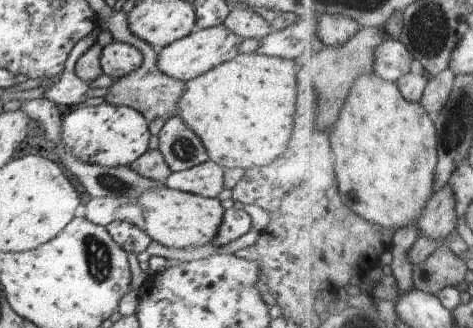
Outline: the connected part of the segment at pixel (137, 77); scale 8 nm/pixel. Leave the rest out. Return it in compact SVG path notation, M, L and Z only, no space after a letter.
M139 44L137 48L143 50L141 67L128 76L117 79L117 82L109 88L106 103L111 105L124 105L137 110L149 123L155 119L165 120L175 116L181 96L185 93L186 84L181 80L174 80L157 70L155 66L155 50L149 44Z

